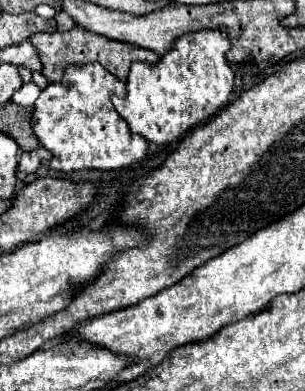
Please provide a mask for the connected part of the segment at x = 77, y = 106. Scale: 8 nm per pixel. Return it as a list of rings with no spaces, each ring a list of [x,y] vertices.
[[[101,64],[69,66],[59,82],[49,84],[41,92],[31,122],[39,142],[53,154],[49,168],[59,172],[119,170],[147,156],[145,138],[133,134],[127,122],[113,110],[113,94],[123,96],[125,82],[117,80]]]

